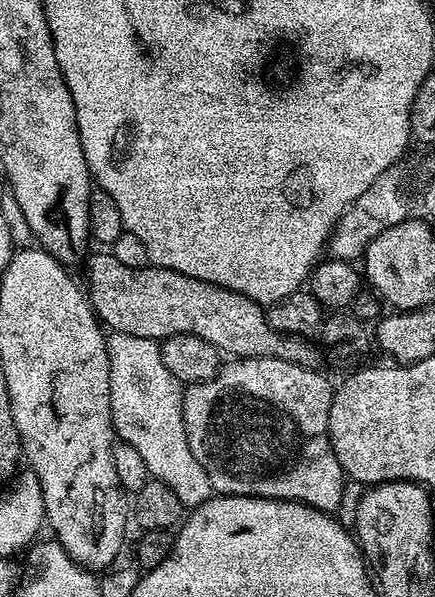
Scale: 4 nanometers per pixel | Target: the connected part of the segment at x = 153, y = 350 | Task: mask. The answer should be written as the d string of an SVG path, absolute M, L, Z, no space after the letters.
M120 331L106 336L107 352L109 353L109 365L111 366L111 426L115 428L118 438L128 443L141 457L147 466L147 473L151 479L160 479L182 501L184 508L194 509L200 503L210 499L213 494L213 479L193 457L189 449L189 441L185 433L185 421L183 420L183 393L184 384L165 369L163 352L160 344L154 339L142 339L126 335Z

